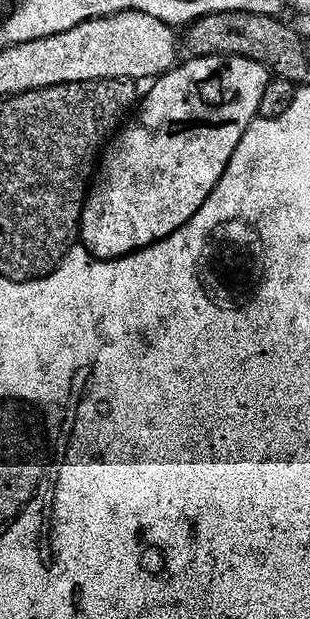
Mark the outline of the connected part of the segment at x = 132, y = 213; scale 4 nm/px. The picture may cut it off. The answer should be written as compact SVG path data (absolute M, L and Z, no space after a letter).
M192 56L185 64L184 61L177 63L171 72L159 77L149 87L153 88L149 90L148 97L145 100L143 97L138 111L135 113L135 116L137 115L136 121L134 121L134 116L127 127L117 131L102 153L102 159L99 161L94 183L88 189L88 199L84 201L84 213L80 219L78 240L86 251L97 260L120 260L123 256L130 256L133 252L141 252L144 248L149 248L151 244L166 239L182 226L186 226L186 222L190 222L190 218L194 218L194 214L198 214L198 210L202 210L206 198L210 198L210 194L218 186L222 174L226 174L226 166L230 162L230 158L234 158L234 150L238 150L238 142L242 142L242 138L252 121L259 117L262 94L266 94L269 79L270 73L266 66L241 56Z

